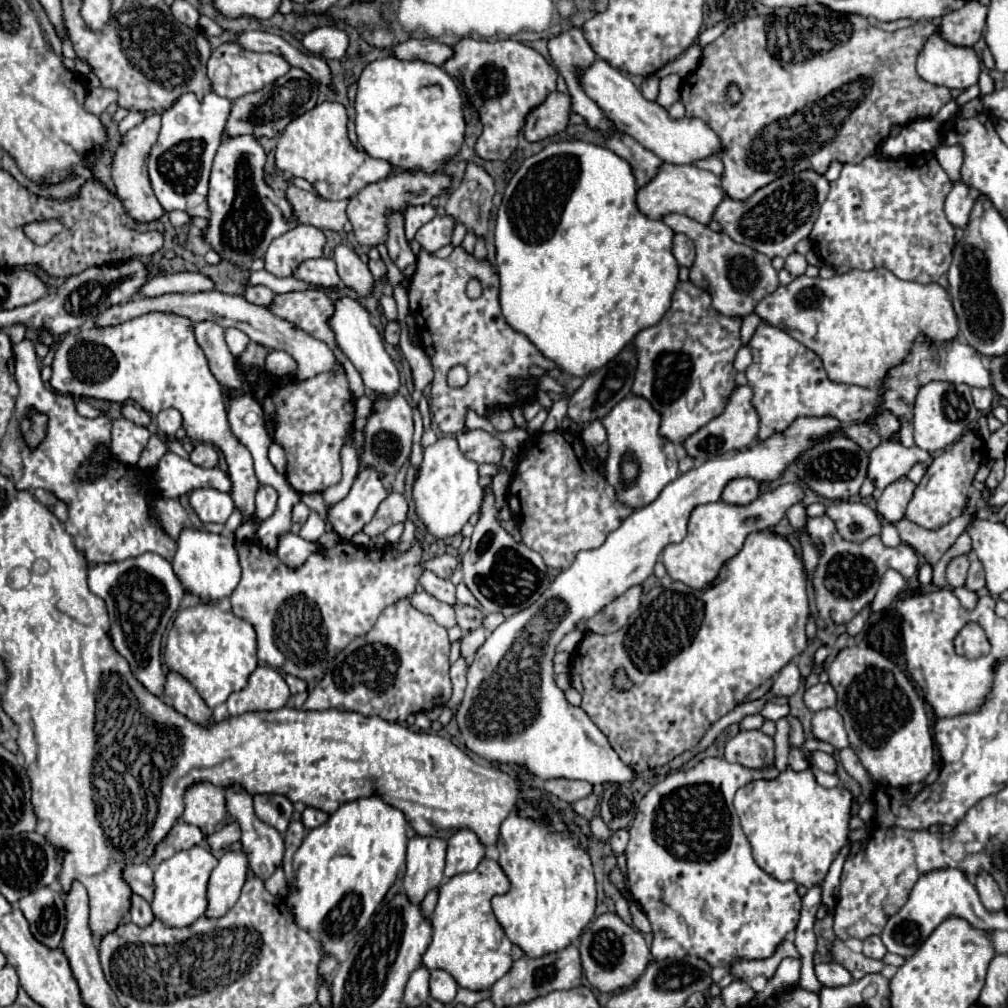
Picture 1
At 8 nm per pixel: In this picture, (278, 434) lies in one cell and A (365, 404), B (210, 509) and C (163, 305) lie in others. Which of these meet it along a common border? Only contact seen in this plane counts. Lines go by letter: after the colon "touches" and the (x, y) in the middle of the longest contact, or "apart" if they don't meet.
A: touches (354, 409)
B: apart
C: touches (316, 374)

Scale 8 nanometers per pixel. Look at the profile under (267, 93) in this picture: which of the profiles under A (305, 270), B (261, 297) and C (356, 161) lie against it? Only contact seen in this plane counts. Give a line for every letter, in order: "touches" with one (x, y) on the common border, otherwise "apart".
A: apart
B: apart
C: touches (294, 119)

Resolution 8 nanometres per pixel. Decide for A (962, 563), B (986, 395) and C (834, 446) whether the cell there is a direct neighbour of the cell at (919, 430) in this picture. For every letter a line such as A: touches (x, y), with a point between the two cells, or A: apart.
A: apart
B: touches (973, 402)
C: apart

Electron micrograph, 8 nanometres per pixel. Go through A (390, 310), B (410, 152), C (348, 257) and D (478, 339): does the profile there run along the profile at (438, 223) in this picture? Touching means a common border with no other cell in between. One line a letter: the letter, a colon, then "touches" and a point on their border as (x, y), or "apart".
A: apart
B: apart
C: apart
D: touches (427, 251)

